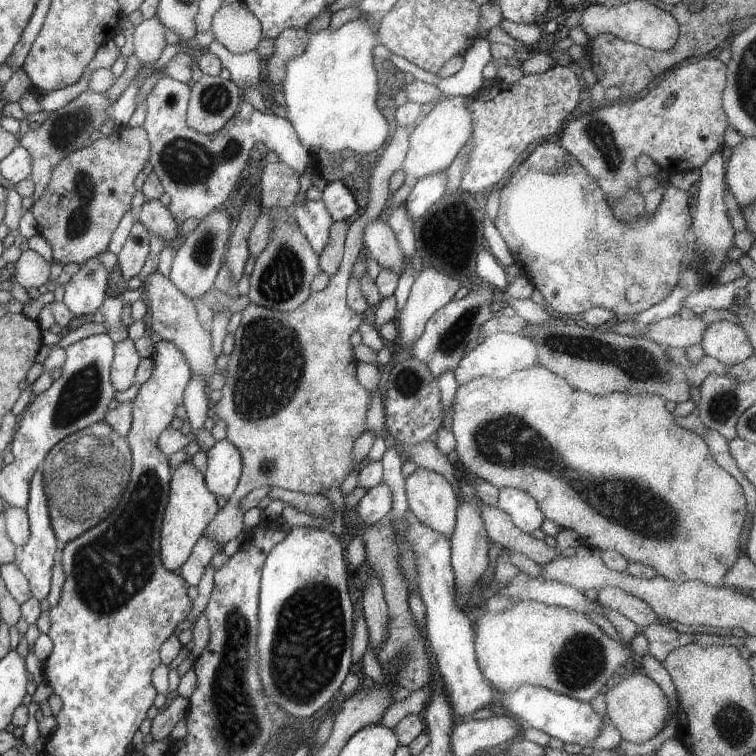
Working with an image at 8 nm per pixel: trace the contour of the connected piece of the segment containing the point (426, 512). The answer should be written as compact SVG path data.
M416 468L416 470L405 477L404 490L408 510L415 516L416 520L426 528L431 528L433 532L445 536L447 540L451 540L453 528L456 522L456 510L458 506L458 496L453 492L453 488L449 486L443 476L435 474L425 468Z

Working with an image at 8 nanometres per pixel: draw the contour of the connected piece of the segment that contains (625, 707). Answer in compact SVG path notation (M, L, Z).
M634 671L615 686L607 689L605 696L605 722L620 733L620 739L631 744L641 744L655 736L666 724L670 708L665 693L642 671Z

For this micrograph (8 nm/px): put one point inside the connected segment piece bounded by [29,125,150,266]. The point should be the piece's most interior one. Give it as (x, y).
(89, 190)

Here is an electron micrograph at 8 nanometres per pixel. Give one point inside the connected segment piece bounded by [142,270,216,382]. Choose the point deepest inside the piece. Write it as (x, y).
(173, 318)

